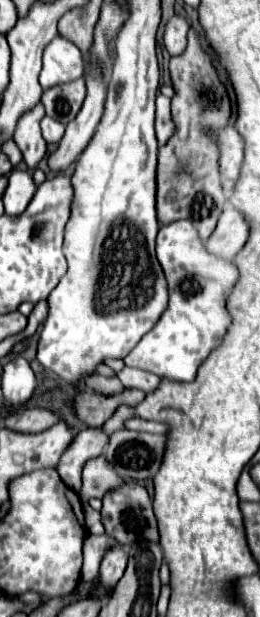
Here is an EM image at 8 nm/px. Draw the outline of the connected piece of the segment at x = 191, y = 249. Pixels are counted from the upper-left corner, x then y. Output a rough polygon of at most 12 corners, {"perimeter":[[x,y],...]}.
{"perimeter":[[190,220],[160,226],[168,308],[124,364],[192,382],[238,272]]}

